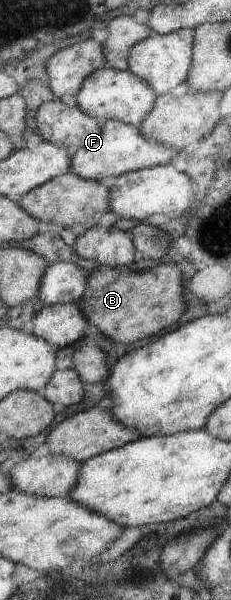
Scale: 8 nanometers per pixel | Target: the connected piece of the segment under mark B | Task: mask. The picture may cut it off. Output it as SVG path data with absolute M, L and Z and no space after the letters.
M167 263L165 265L159 264L151 269L142 271L129 271L127 269L109 267L97 268L92 273L89 273L87 289L83 299L80 299L77 304L90 321L93 329L98 329L103 335L120 344L136 347L141 343L158 338L165 329L175 325L181 319L181 315L185 313L187 306L184 301L186 283L183 284L181 277L183 277L183 273L181 273L181 269L176 263L173 263L173 265L171 263L169 265Z

